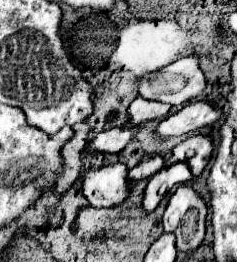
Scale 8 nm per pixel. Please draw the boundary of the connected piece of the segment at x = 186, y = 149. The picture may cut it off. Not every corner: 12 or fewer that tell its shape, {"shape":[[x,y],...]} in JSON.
{"shape":[[191,135],[165,165],[185,161],[197,177],[213,153],[211,135]]}

